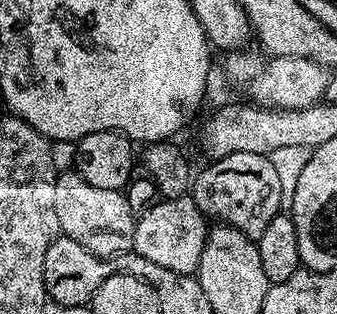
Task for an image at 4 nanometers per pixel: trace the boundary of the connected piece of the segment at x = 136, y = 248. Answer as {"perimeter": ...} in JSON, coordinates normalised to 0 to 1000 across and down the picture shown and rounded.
{"perimeter":[[[570,624],[481,634],[466,643],[460,659],[448,659],[448,672],[421,678],[407,691],[392,803],[424,812],[424,825],[448,825],[448,838],[472,838],[472,850],[496,850],[496,863],[573,876],[582,873],[591,850],[591,825],[602,812],[608,758],[617,755],[620,736],[623,720],[614,713],[614,694],[605,678],[591,672],[591,659],[573,643]]]}

